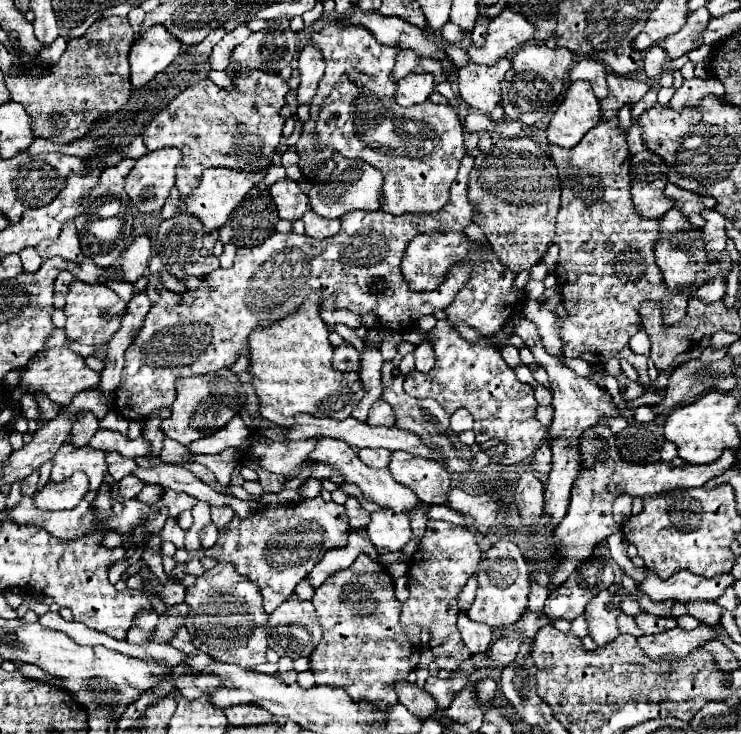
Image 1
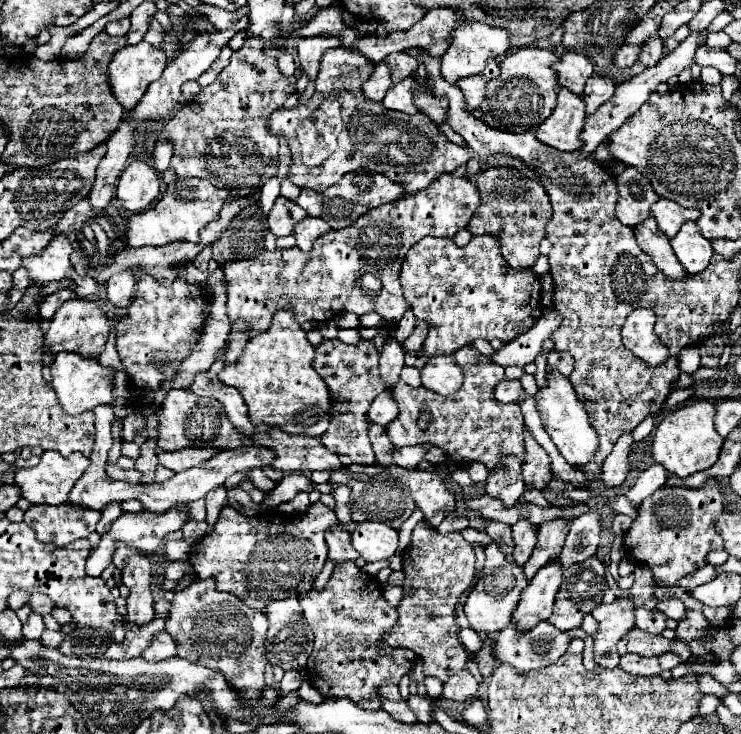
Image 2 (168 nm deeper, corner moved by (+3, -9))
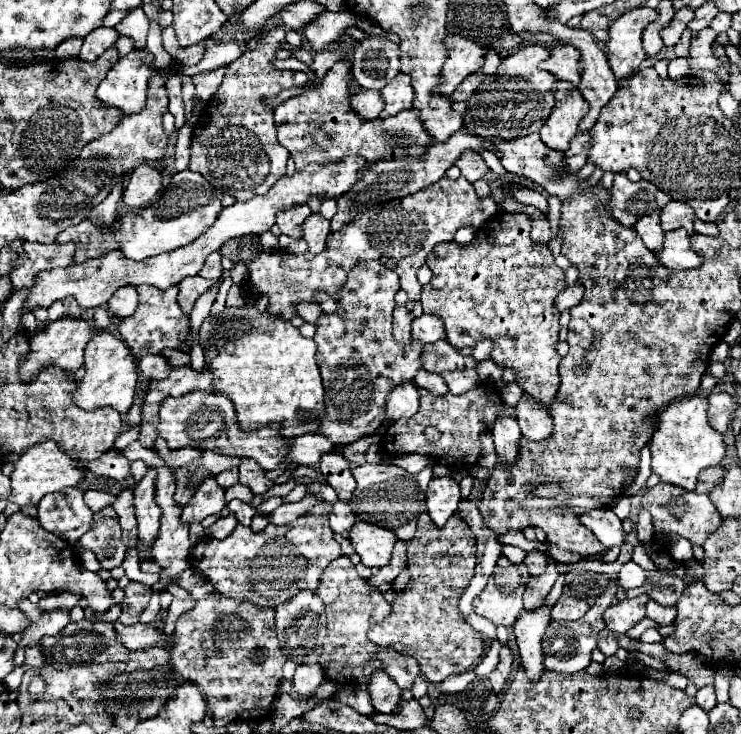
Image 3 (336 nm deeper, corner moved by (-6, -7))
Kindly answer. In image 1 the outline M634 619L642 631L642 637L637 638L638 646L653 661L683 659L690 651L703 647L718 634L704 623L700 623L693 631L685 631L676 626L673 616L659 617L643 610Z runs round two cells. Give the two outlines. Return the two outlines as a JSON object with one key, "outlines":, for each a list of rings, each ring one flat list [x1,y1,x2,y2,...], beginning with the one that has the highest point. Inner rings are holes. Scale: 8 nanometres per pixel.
{"outlines":[[[641,611,634,616,635,624,639,627,644,635,653,635,664,633,670,629,674,629,677,625,676,619,673,616,659,617,651,615,645,611]],[[700,623,693,631,685,631,675,626,674,629,653,635,637,638,639,648,653,661,683,659,696,647,703,647,705,643,717,637,717,632,711,626]]]}

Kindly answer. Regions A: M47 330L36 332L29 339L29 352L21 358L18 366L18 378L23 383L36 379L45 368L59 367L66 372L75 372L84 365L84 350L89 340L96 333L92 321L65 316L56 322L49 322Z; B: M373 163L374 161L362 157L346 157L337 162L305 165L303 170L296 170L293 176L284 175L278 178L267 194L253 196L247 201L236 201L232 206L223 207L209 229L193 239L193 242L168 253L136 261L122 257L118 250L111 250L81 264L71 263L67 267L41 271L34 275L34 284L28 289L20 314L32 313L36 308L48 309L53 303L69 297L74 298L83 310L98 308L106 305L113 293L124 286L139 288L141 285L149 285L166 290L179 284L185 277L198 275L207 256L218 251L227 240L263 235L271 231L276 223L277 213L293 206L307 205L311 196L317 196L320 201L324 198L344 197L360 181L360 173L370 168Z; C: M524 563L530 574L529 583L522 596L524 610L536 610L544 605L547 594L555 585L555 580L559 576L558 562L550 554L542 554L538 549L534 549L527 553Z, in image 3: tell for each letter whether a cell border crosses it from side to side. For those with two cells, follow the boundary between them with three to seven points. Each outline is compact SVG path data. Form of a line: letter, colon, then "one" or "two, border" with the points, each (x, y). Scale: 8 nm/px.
A: one
B: one
C: two, border (544, 554), (546, 558), (544, 571), (539, 576), (530, 577)

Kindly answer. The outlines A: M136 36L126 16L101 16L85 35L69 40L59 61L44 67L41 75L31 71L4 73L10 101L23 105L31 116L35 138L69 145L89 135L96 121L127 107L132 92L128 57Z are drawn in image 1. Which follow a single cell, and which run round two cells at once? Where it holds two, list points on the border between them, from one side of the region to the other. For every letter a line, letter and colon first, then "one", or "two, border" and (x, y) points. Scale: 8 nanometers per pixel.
A: one

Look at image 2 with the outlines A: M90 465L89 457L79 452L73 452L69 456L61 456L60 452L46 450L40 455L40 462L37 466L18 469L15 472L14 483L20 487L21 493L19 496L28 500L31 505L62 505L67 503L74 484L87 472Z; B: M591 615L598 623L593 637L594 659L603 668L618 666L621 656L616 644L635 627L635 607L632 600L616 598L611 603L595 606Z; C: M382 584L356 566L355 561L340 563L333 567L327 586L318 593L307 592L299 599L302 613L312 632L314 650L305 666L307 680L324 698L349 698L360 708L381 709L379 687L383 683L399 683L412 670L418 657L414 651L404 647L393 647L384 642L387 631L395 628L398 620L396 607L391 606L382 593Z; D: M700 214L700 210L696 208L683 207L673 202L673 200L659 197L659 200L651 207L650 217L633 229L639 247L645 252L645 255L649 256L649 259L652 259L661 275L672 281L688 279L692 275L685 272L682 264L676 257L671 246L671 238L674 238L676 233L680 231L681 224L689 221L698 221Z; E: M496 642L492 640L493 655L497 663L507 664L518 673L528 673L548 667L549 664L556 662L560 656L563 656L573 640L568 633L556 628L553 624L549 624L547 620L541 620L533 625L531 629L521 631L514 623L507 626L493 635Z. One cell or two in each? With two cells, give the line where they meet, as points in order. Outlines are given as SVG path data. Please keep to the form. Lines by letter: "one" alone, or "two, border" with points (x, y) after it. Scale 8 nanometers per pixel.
A: one
B: one
C: one
D: two, border (651, 214), (657, 227), (670, 238)
E: one

